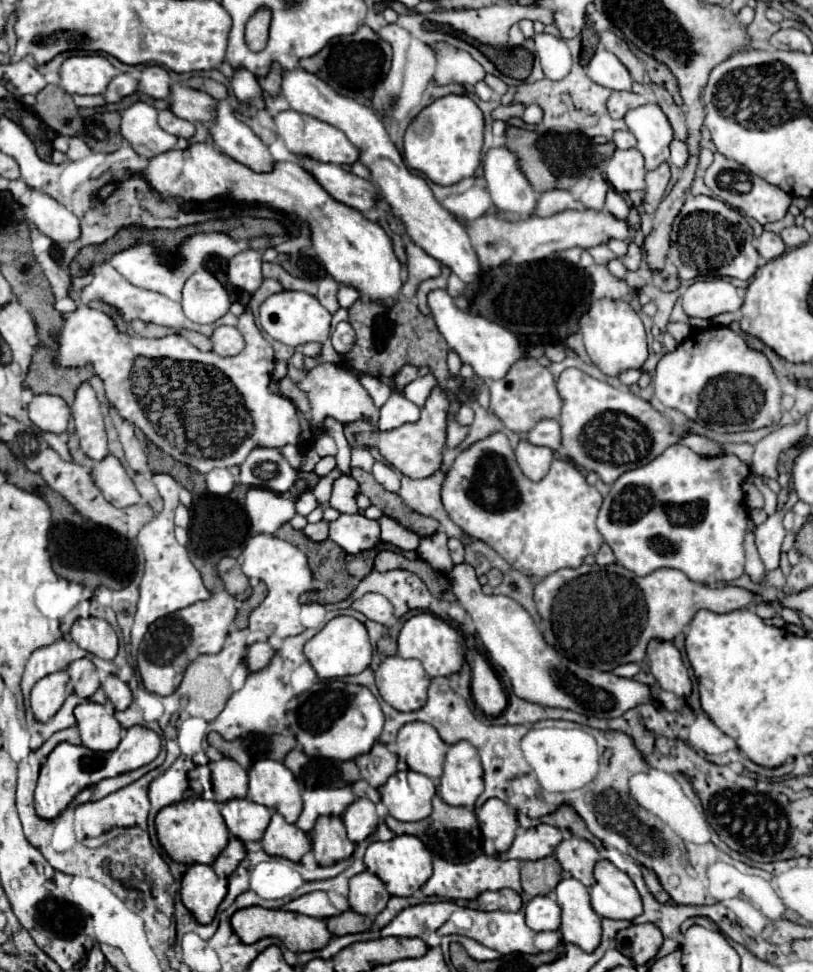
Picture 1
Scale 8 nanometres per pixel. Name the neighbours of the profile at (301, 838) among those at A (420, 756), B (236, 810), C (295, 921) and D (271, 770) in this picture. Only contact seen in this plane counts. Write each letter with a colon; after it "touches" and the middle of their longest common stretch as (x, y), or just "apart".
A: apart
B: touches (267, 826)
C: apart
D: touches (283, 817)

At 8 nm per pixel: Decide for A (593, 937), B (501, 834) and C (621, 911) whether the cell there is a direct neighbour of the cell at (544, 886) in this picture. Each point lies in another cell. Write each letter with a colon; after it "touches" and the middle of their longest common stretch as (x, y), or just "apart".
A: touches (558, 883)
B: apart
C: apart

